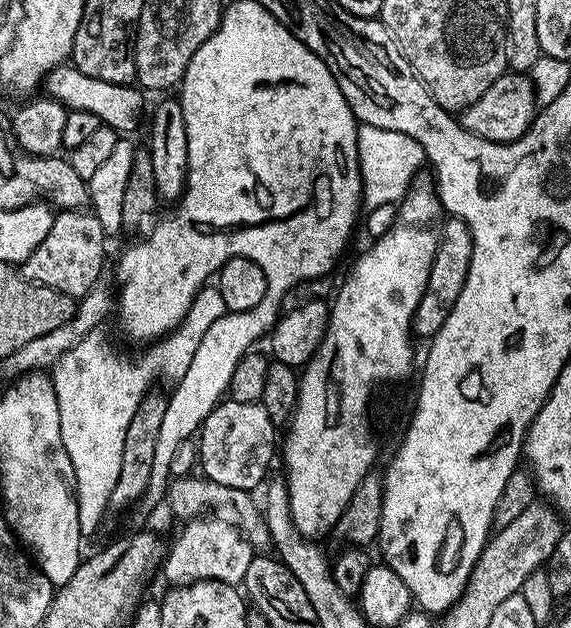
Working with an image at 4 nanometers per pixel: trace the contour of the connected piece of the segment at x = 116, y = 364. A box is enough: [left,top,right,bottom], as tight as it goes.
[51,286,226,528]

